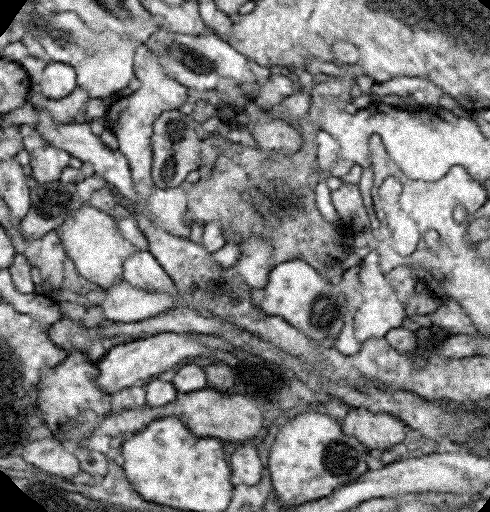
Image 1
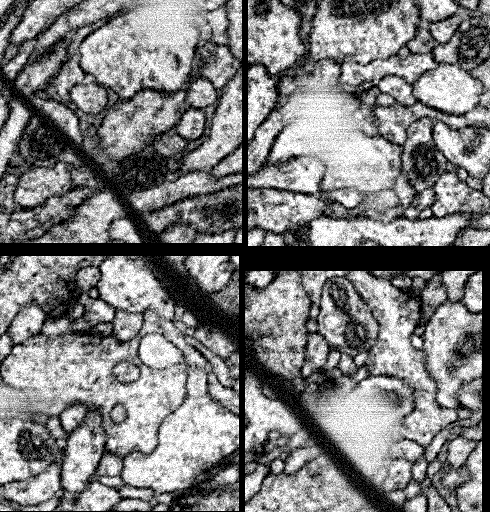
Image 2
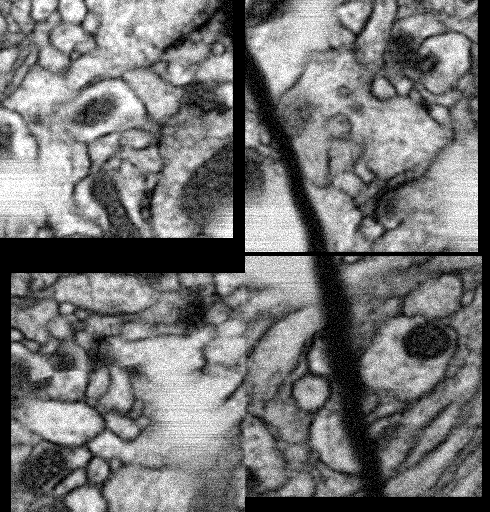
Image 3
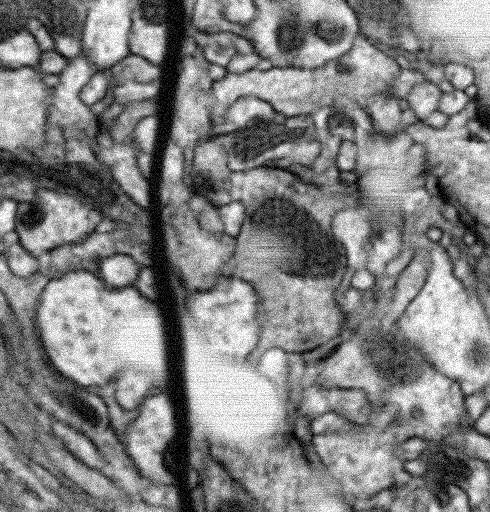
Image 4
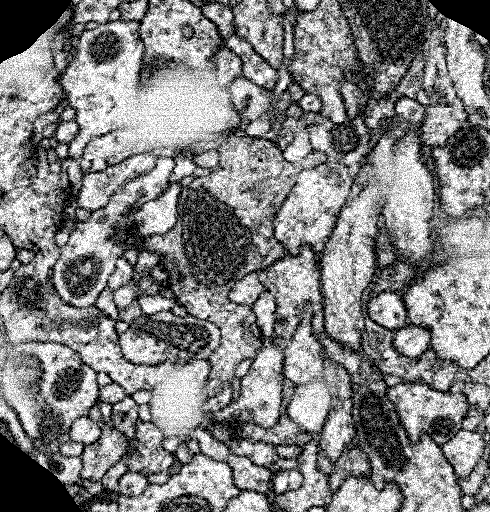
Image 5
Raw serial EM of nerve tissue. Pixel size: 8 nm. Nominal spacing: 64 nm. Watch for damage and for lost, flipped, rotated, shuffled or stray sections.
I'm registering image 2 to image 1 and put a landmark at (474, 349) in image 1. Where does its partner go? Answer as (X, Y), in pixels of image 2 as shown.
(20, 322)

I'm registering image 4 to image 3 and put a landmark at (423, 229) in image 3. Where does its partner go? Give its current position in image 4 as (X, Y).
(252, 455)

